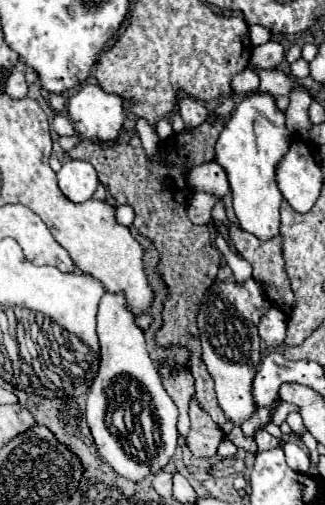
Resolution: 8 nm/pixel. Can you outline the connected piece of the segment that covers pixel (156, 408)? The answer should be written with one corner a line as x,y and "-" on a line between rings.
109,292
103,294
103,298
99,302
99,314
97,314
97,334
99,334
99,344
101,344
101,364
99,364
99,372
87,392
85,418
87,418
89,430
95,438
101,458
119,476
139,482
149,474
161,472
161,468
171,460
171,456
177,448
177,438
179,438
177,406
165,392
161,378
147,354
143,332
137,326
129,306
125,306
125,298
121,298
121,294
109,294

